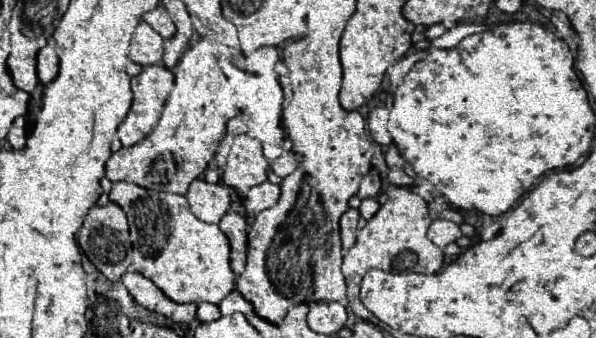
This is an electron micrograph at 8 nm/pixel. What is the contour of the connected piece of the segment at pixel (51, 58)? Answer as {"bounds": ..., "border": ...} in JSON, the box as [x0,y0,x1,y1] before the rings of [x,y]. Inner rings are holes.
{"bounds":[35,45,57,85],"border":[[[45,45],[43,51],[39,51],[39,55],[35,57],[35,73],[37,73],[39,83],[43,83],[43,85],[49,83],[55,77],[55,71],[57,71],[55,49]]]}

